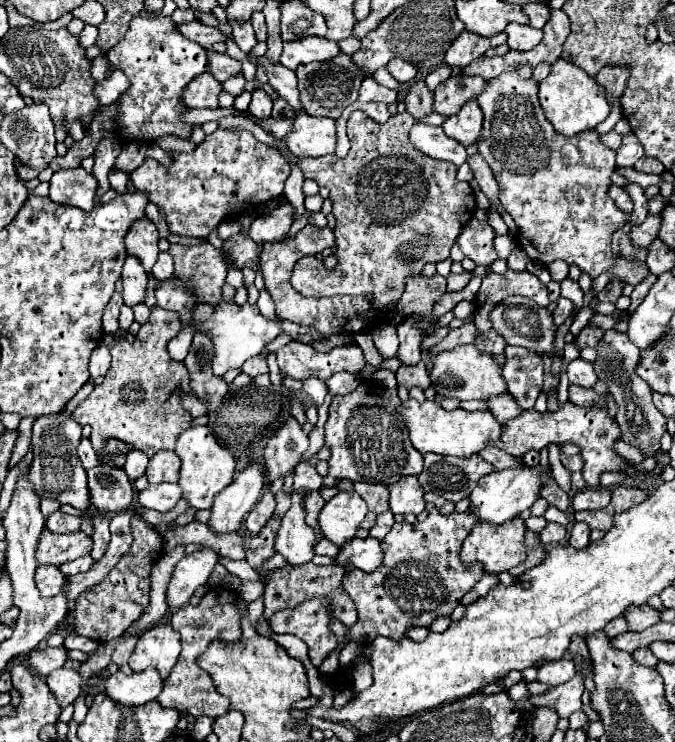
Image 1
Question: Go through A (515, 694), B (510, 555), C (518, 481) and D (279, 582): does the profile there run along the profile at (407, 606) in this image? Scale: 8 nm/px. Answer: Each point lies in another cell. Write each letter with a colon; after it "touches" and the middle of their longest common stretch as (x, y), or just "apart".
A: apart
B: touches (460, 552)
C: touches (475, 515)
D: touches (350, 597)

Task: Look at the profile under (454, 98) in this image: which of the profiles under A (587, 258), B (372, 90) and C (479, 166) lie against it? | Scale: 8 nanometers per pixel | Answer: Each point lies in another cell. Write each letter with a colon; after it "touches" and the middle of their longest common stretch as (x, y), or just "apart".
A: touches (483, 89)
B: apart
C: apart

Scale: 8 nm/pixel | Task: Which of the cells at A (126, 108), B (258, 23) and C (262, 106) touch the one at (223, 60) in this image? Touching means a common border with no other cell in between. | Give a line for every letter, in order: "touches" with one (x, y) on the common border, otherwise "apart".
A: touches (207, 60)
B: apart
C: apart

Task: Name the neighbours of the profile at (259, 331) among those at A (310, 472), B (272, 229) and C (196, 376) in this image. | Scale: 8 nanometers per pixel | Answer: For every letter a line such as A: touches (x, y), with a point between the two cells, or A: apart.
A: apart
B: apart
C: touches (212, 352)

